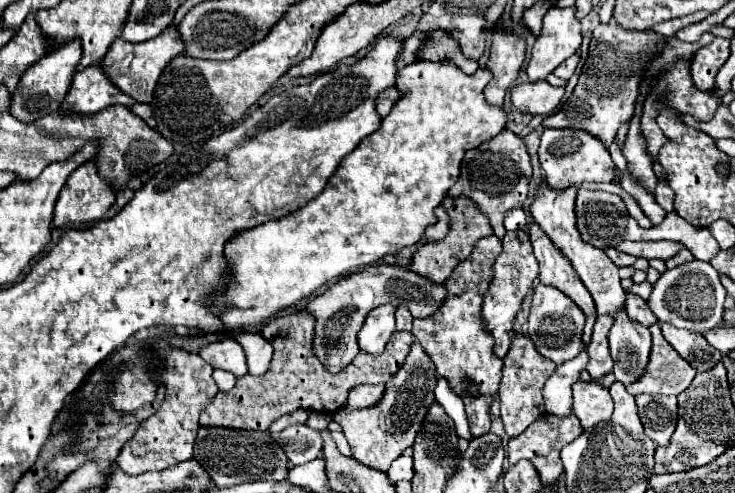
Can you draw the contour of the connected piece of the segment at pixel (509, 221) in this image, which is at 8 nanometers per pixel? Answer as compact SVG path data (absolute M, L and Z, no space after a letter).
M513 208L505 214L505 228L507 230L517 230L525 228L525 212L521 208Z

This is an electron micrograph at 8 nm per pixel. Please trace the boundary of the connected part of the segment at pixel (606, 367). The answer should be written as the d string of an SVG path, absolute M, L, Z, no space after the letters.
M597 316L597 320L595 320L591 344L587 348L587 352L589 352L587 372L591 374L593 380L599 380L613 368L613 360L609 356L609 344L607 344L609 326L613 324L613 321L614 318L609 318L609 316Z

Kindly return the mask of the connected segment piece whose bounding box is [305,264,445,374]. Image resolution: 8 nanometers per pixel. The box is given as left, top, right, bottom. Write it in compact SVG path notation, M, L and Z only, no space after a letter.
M379 264L355 272L335 282L331 288L327 288L323 294L313 298L305 306L305 310L315 318L313 354L329 372L339 374L341 370L345 370L345 366L353 362L353 358L359 352L357 330L361 328L361 322L365 320L365 314L369 314L369 310L381 304L409 306L415 318L425 318L425 314L433 314L433 310L441 306L441 298L445 298L445 286L431 284L429 280L421 278L419 274L413 274L411 270Z

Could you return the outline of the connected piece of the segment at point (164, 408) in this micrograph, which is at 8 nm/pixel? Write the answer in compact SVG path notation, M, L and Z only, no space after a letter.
M165 348L159 352L159 356L165 360L163 370L163 384L167 386L165 402L153 416L141 422L137 434L131 438L129 444L123 446L121 454L117 456L117 466L131 476L153 470L165 470L183 460L191 460L201 410L205 410L217 394L217 384L211 378L213 368L205 364L199 354L191 354L181 348Z

